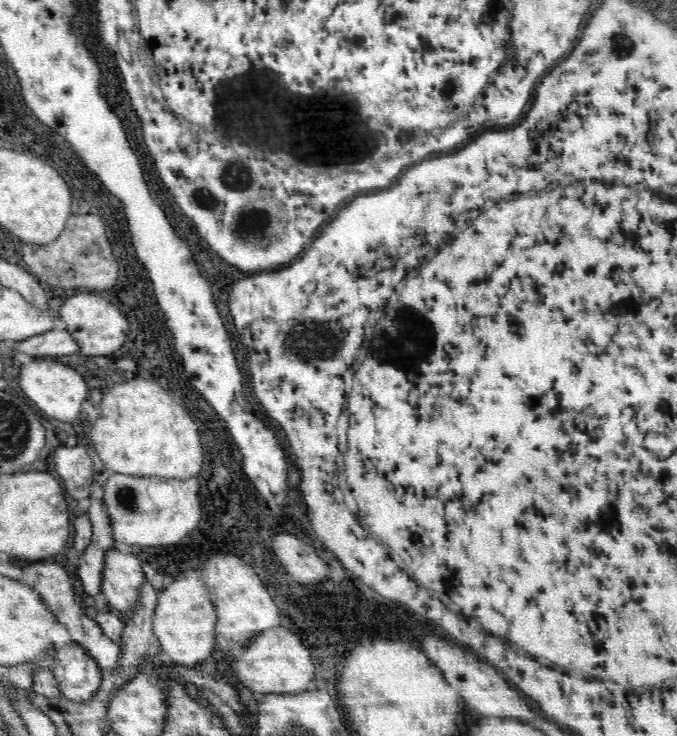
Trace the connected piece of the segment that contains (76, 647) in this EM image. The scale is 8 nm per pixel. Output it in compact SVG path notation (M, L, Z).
M72 642L56 650L56 663L52 667L56 673L56 679L60 681L60 687L64 696L77 703L83 703L98 696L102 688L105 671L98 664L99 661L93 658L82 645Z

